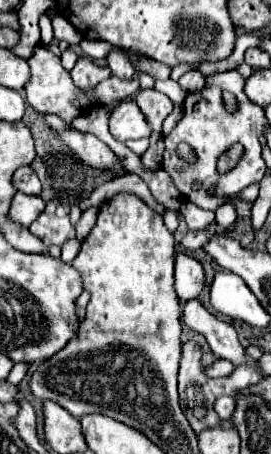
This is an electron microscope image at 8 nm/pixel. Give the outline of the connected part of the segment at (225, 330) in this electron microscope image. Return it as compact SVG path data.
M191 299L191 301L185 303L183 321L189 329L201 333L207 339L207 343L209 343L211 351L215 353L215 357L227 359L235 367L243 365L243 363L255 363L255 359L247 357L245 349L239 345L235 329L229 323L225 323L225 321L217 319L215 315L211 315L199 303L199 299Z

